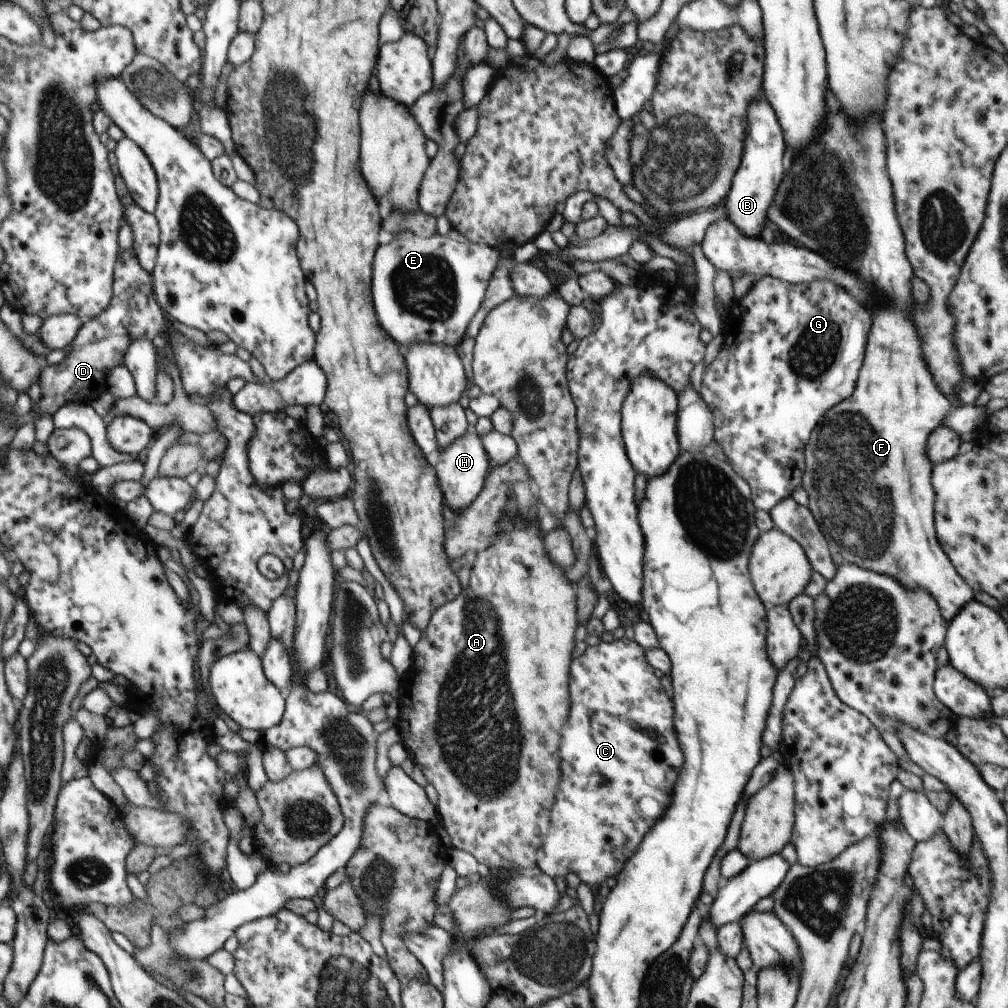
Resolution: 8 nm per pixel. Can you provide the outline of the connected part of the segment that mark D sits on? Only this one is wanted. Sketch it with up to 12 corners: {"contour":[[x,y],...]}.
{"contour":[[134,248],[114,265],[112,302],[44,367],[36,416],[90,404],[132,340],[169,319]]}

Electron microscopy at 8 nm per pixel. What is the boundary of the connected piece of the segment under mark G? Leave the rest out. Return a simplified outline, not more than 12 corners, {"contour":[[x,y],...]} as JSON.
{"contour":[[758,277],[699,394],[770,512],[852,396],[868,310]]}

